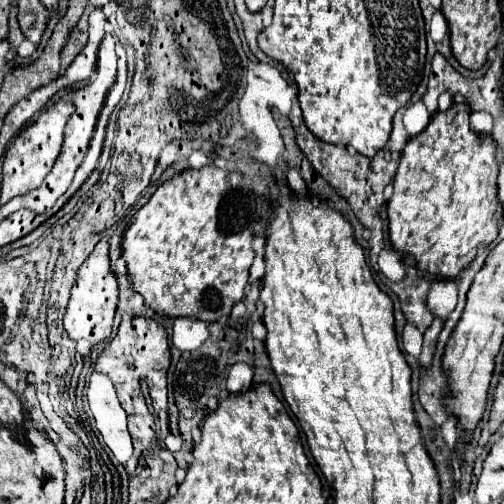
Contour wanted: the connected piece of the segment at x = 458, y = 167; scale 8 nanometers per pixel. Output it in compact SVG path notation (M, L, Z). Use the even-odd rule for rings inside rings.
M453 103L451 109L431 117L427 129L405 145L393 179L393 195L387 201L393 247L411 255L419 271L447 281L455 279L479 249L497 237L503 217L497 199L497 147L491 137L481 139L469 129L469 113L467 105Z

